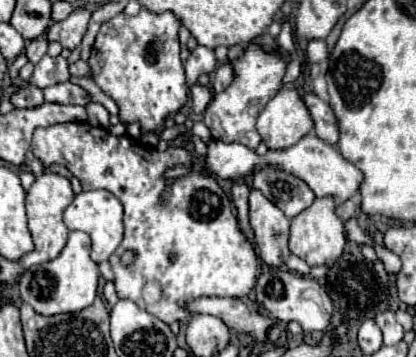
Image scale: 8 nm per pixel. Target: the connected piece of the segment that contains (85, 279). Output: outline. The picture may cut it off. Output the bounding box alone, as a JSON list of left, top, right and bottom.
[18,232,100,316]

